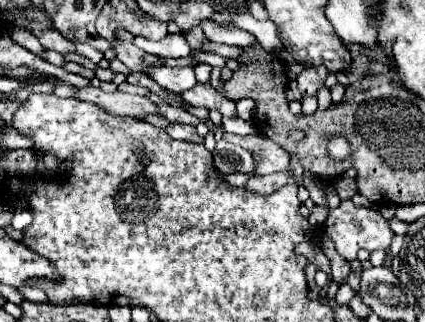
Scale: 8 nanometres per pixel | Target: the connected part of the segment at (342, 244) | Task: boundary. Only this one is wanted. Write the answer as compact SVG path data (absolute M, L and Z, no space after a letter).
M351 199L341 201L341 205L337 209L329 209L329 215L323 223L323 233L335 243L335 249L341 257L345 257L347 261L353 261L357 258L357 252L360 249L367 251L375 251L375 249L387 249L387 245L391 245L393 239L393 231L389 229L387 221L383 219L383 215L375 209L367 209L367 207L355 207Z

